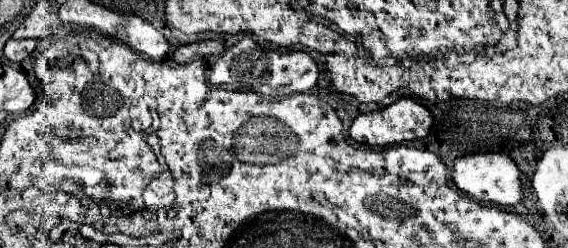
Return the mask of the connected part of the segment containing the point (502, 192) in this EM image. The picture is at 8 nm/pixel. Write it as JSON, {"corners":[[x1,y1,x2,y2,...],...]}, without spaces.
{"corners":[[484,153,478,157,460,157,452,169,452,181,456,187,482,203,496,203,502,207,516,205,522,199,520,169,506,153]]}

